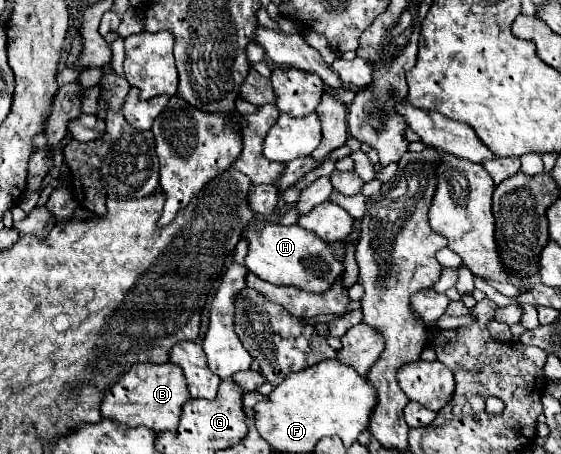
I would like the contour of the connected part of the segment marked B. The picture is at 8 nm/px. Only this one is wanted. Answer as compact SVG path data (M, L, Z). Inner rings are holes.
M134 363L122 379L112 387L112 391L106 393L102 401L102 415L120 423L126 423L130 427L148 427L156 433L170 431L178 425L182 405L190 399L190 393L186 391L186 379L182 375L182 369L174 363Z

